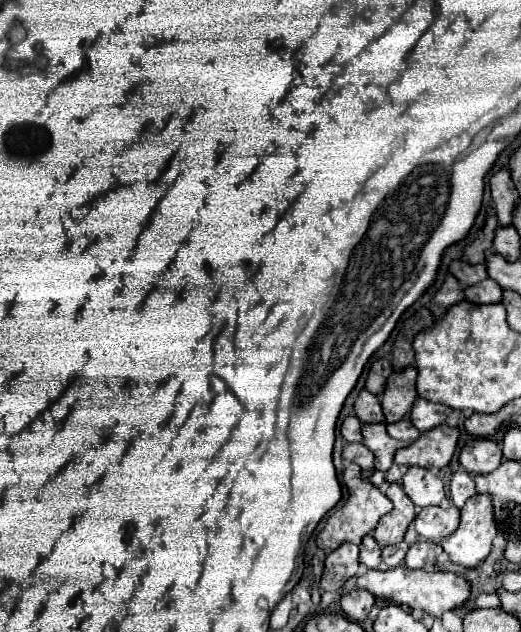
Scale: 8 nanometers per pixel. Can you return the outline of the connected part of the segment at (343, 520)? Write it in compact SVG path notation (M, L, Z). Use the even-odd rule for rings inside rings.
M349 463L345 469L343 469L343 483L347 487L347 501L335 509L333 515L329 515L325 527L321 529L321 533L317 535L317 547L323 549L323 551L333 551L337 549L341 543L345 541L351 541L351 543L361 543L363 535L371 533L377 525L377 521L389 513L393 509L393 503L387 499L387 495L383 495L375 485L371 485L369 481L363 481L361 479L361 469L359 465L355 463Z

